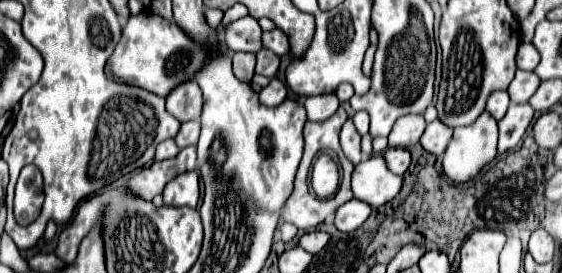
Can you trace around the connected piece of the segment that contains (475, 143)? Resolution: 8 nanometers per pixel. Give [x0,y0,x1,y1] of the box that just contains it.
[441,113,497,183]

